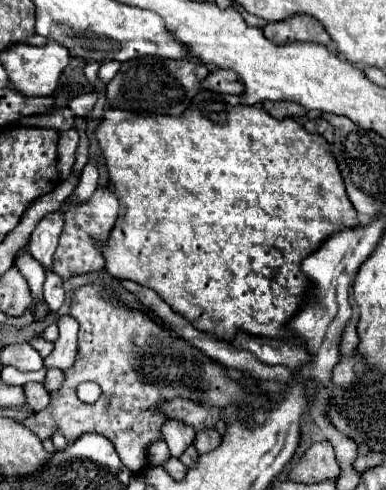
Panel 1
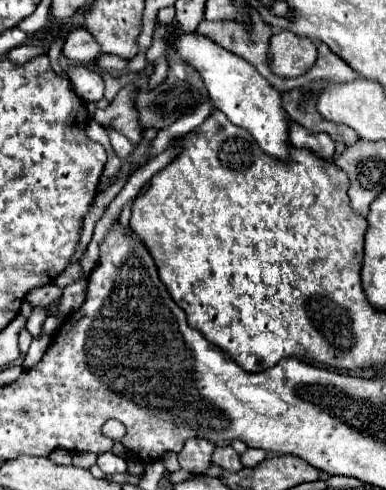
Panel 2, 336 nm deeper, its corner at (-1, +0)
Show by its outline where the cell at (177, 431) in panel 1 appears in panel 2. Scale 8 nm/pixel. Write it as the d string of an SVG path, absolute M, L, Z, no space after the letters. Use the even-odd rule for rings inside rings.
M188 439L182 447L182 451L178 453L178 461L180 461L180 467L184 471L190 471L190 473L204 473L208 467L210 467L210 455L214 451L214 445L206 439Z

